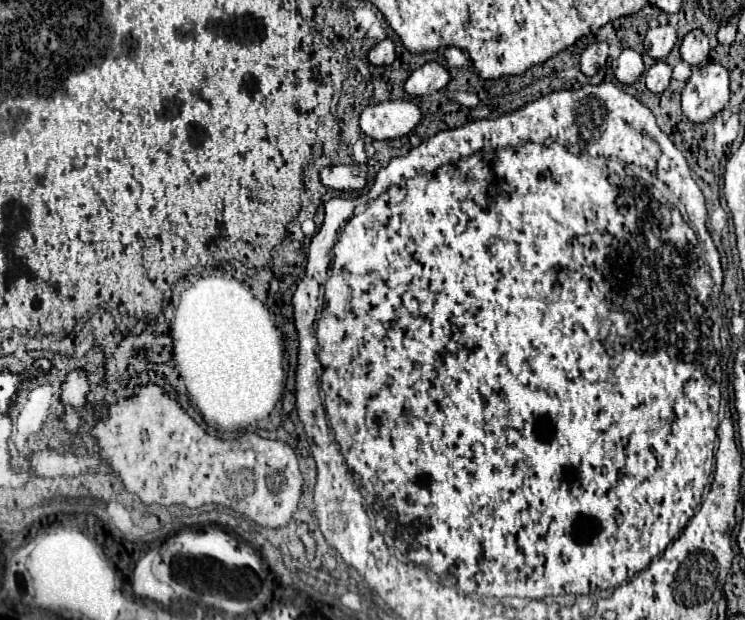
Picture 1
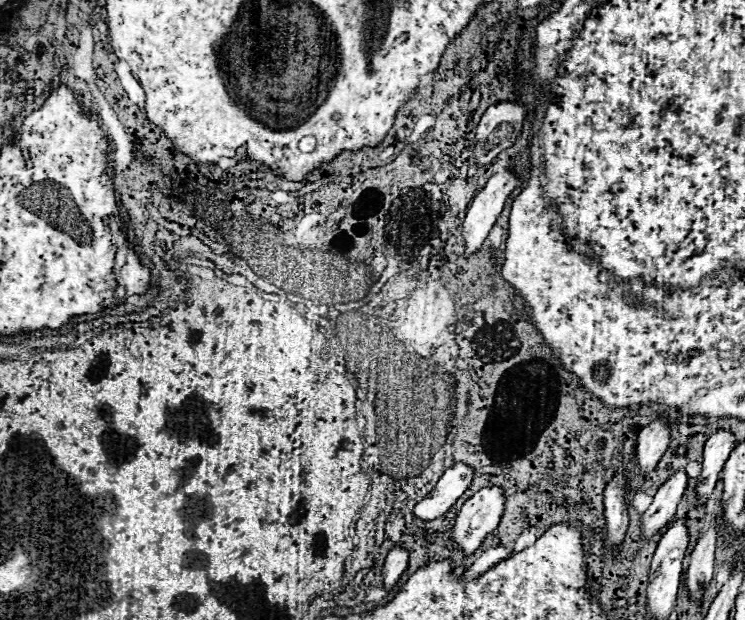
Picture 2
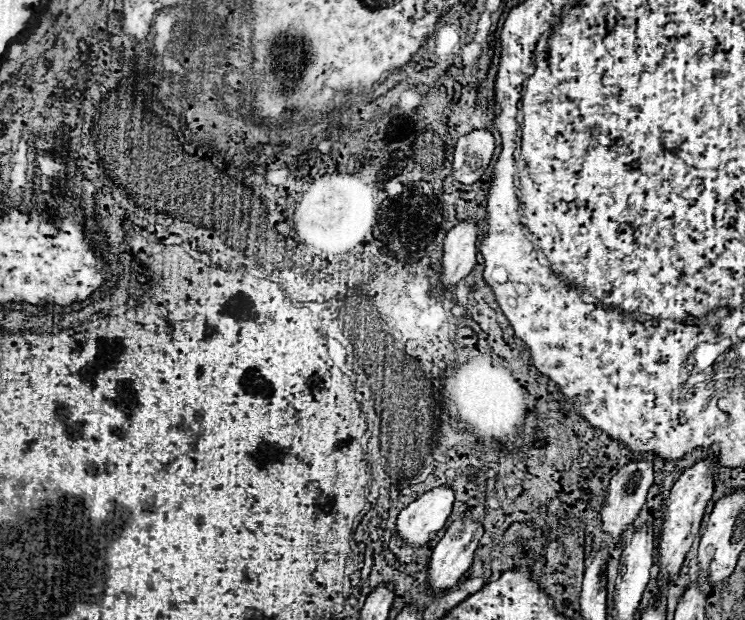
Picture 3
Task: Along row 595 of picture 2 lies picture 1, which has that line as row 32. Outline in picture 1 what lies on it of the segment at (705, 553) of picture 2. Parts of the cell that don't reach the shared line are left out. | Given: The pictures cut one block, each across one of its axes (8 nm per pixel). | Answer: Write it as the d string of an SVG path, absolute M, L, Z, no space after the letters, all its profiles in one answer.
M692 30L684 36L682 46L680 46L680 56L684 62L698 66L708 58L710 46L708 46L708 36L702 30Z

